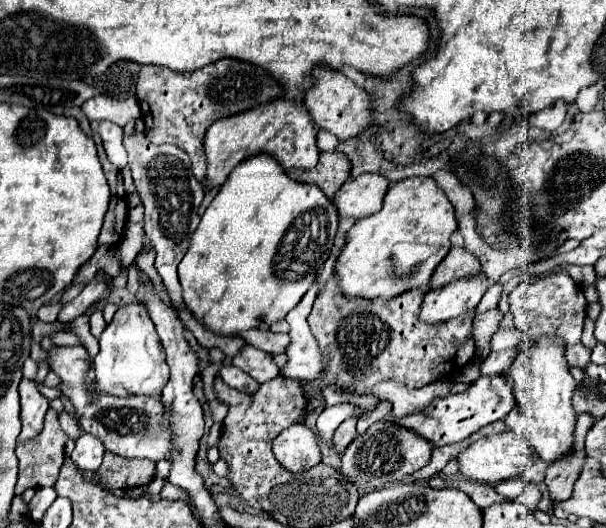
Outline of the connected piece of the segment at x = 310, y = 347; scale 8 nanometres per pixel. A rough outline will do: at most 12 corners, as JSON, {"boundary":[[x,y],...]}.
{"boundary":[[313,289],[289,311],[289,361],[281,375],[313,381],[325,371],[321,349],[307,323]]}

